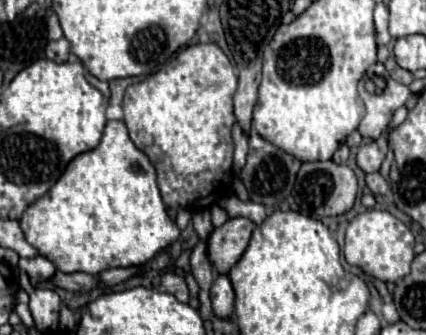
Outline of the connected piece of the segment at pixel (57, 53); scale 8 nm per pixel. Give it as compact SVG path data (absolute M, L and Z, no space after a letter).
M60 38L56 42L48 42L46 46L46 56L58 64L66 62L68 60L68 54L70 54L70 44L66 38Z

